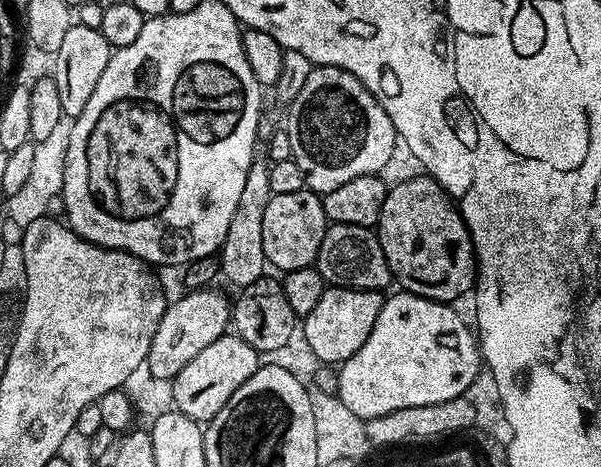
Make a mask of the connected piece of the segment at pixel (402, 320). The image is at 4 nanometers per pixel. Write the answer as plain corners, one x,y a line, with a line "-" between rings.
397,293
392,295
391,298
387,297
383,301
380,308
380,316
376,316
376,324
372,328
368,340
364,340
364,345
360,347
360,352
356,352
356,356
352,356
347,362
341,363
337,367
338,388
336,393
338,399
346,405
348,412
352,412
356,417
363,420
369,420
376,416
384,416
388,412
396,412
400,408
416,408
424,404
440,404
444,400
463,397
469,391
470,386
474,383
476,376
484,366
482,352
478,345
475,331
454,311
453,305
445,302
434,302
431,298
421,298
419,294

